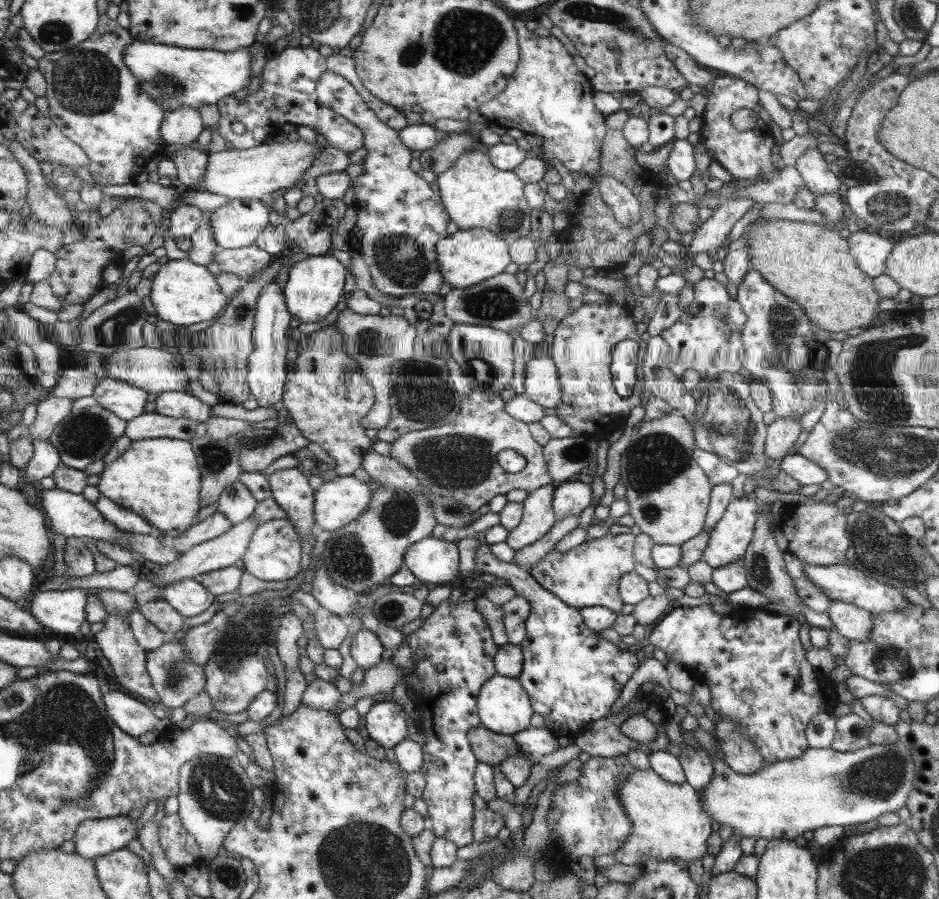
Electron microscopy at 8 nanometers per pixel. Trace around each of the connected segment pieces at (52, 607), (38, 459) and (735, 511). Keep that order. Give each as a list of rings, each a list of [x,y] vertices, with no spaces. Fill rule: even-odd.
[[[83,588],[40,591],[30,604],[35,619],[51,632],[73,635],[87,621],[87,597]]]
[[[49,440],[34,441],[35,454],[31,462],[23,470],[23,478],[20,487],[25,483],[32,483],[34,488],[38,489],[38,483],[54,476],[54,472],[62,463],[61,455],[55,446]]]
[[[753,492],[732,497],[721,518],[708,532],[701,559],[712,569],[733,563],[745,554],[754,534],[758,503]]]

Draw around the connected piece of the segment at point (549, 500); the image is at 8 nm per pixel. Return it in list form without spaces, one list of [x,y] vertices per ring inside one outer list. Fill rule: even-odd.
[[[554,484],[543,485],[528,493],[522,505],[520,523],[504,540],[514,551],[537,542],[554,526]]]

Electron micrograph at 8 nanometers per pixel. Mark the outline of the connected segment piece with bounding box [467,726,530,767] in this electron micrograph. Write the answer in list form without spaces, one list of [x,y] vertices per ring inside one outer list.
[[[477,726],[470,728],[467,737],[478,762],[499,767],[503,760],[509,756],[519,756],[519,753],[525,758],[530,758],[528,753],[522,752],[518,745],[514,744],[512,735],[502,735]]]

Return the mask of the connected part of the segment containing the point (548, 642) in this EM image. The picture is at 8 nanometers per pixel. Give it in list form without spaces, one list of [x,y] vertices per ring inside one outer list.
[[[487,544],[477,545],[474,563],[477,570],[506,580],[506,584],[530,604],[530,614],[525,620],[525,638],[517,645],[522,653],[522,668],[517,680],[526,690],[530,704],[534,706],[534,712],[543,716],[545,728],[556,737],[574,737],[587,725],[609,715],[623,684],[639,666],[637,658],[629,652],[617,650],[606,638],[601,638],[593,629],[586,628],[578,609],[566,605],[554,593],[544,589],[530,573],[519,569],[512,562],[504,563],[497,560]]]

